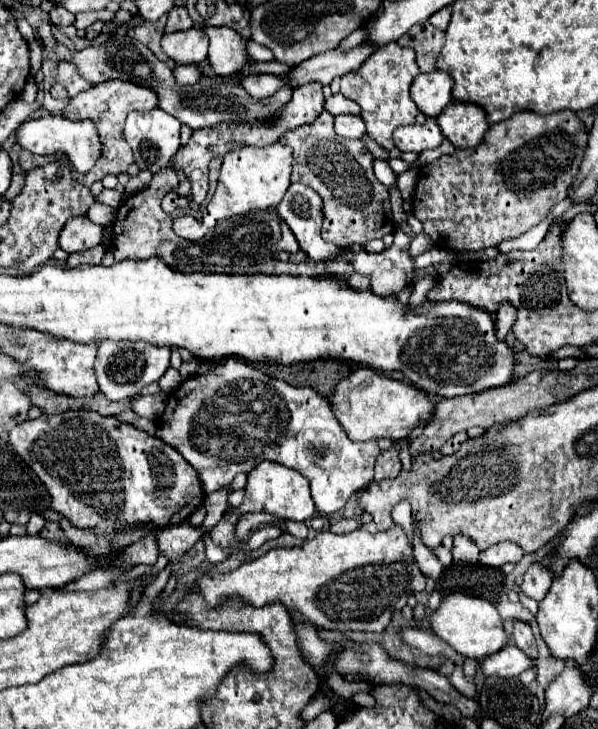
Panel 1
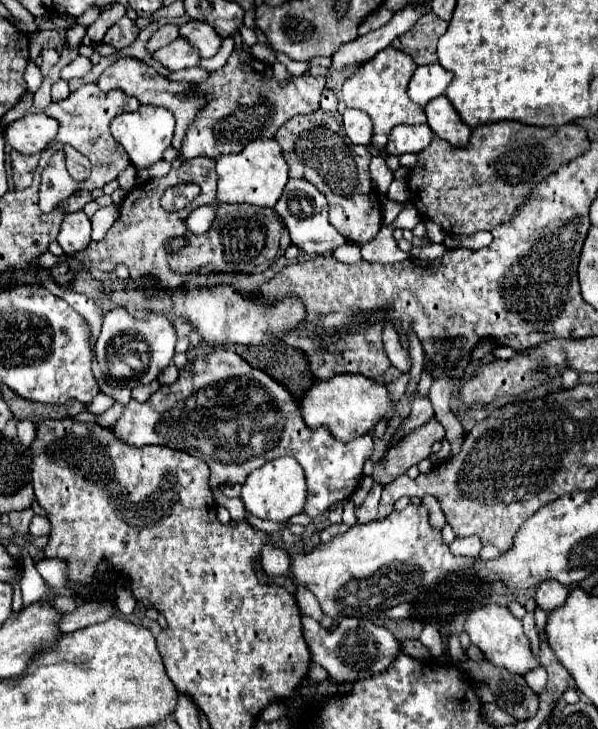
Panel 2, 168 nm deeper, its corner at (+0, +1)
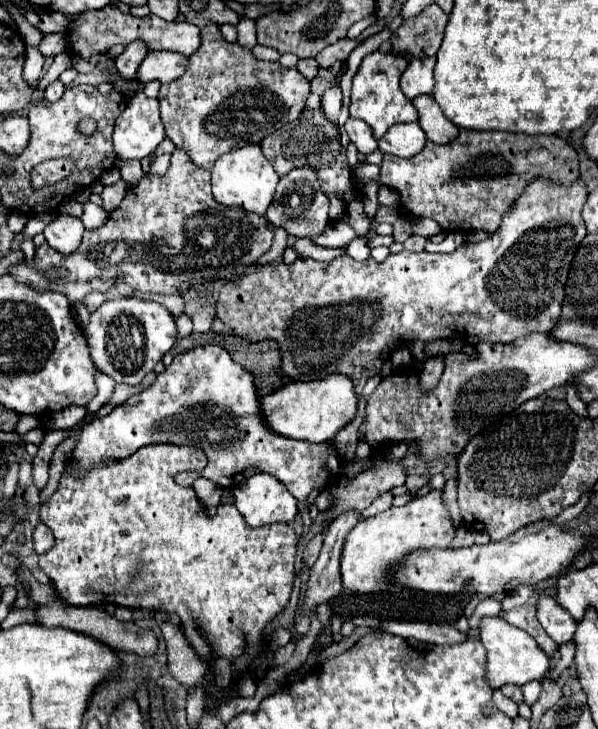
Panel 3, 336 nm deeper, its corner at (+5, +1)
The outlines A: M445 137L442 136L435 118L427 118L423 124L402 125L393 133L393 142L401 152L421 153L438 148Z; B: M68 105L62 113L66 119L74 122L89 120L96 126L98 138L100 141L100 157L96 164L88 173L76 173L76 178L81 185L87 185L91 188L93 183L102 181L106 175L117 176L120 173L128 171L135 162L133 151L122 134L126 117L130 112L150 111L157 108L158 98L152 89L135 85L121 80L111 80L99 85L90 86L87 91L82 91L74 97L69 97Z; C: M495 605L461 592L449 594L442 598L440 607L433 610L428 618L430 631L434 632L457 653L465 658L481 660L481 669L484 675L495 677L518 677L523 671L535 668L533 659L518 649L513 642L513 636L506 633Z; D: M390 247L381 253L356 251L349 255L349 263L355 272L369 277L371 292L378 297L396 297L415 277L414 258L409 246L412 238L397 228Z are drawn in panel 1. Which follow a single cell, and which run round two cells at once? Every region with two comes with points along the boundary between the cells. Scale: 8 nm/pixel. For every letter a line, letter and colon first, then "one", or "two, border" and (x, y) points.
A: one
B: one
C: two, border (511, 643), (496, 652), (487, 654), (481, 660)
D: one

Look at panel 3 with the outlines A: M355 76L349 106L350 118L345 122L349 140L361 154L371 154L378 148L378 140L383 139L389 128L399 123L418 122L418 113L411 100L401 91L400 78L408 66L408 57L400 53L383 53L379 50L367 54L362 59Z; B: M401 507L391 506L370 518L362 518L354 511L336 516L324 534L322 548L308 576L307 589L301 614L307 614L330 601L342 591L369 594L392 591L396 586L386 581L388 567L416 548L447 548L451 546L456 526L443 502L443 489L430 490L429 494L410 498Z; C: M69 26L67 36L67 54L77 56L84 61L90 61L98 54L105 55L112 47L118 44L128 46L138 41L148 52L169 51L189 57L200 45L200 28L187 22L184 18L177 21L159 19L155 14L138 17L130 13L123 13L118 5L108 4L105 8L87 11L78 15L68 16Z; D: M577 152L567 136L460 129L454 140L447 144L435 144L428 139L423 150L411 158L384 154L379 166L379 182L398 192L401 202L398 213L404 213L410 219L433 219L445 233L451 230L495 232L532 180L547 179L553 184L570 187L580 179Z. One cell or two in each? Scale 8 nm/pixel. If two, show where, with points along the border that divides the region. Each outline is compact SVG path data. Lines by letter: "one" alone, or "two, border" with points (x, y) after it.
A: two, border (351, 117), (361, 119), (371, 129), (377, 141)
B: two, border (362, 518), (348, 532), (343, 542), (339, 571), (341, 585), (344, 590)
C: one
D: one

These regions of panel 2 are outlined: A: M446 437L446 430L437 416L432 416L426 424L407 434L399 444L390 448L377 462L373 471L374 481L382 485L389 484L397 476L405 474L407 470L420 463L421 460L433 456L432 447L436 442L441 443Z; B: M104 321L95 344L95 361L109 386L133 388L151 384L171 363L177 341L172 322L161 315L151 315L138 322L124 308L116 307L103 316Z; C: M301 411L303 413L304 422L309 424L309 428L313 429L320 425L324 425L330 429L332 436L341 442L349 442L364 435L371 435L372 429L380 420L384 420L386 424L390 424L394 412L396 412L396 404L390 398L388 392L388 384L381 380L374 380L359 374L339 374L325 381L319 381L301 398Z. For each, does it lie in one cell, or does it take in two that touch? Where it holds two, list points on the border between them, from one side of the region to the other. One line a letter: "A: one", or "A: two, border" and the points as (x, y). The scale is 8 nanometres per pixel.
A: one
B: one
C: one

